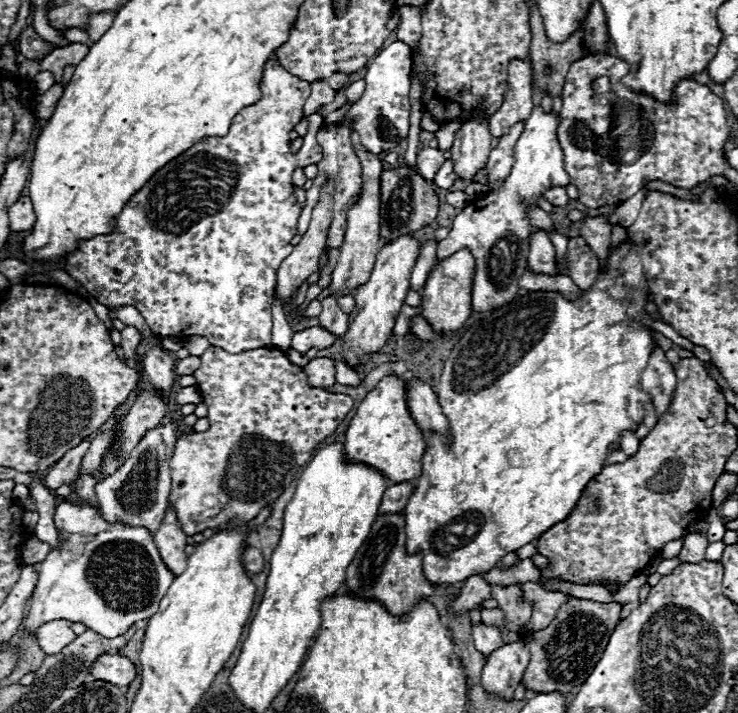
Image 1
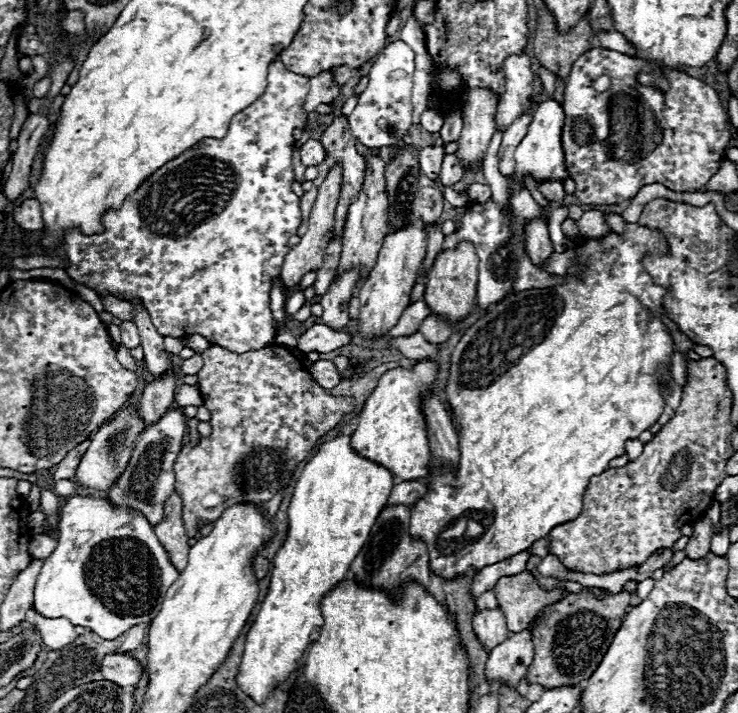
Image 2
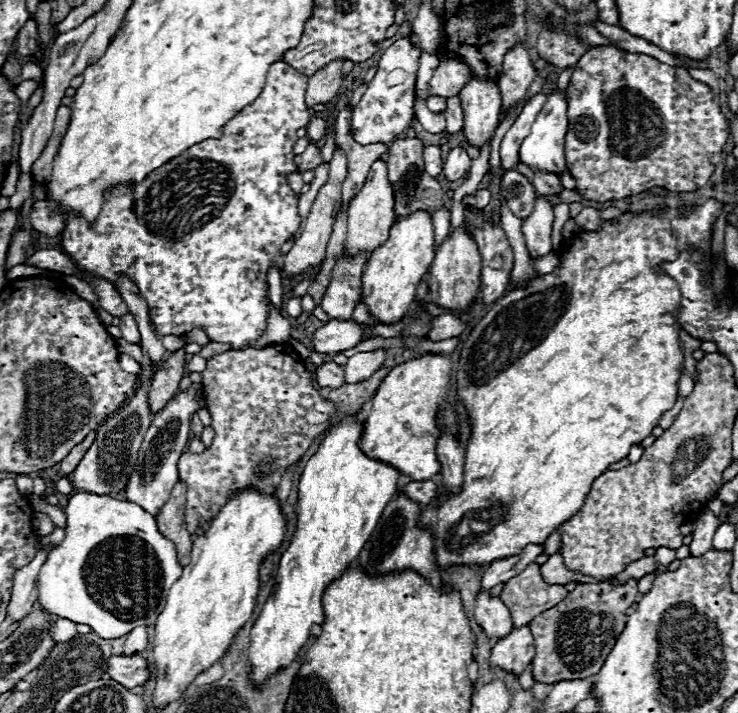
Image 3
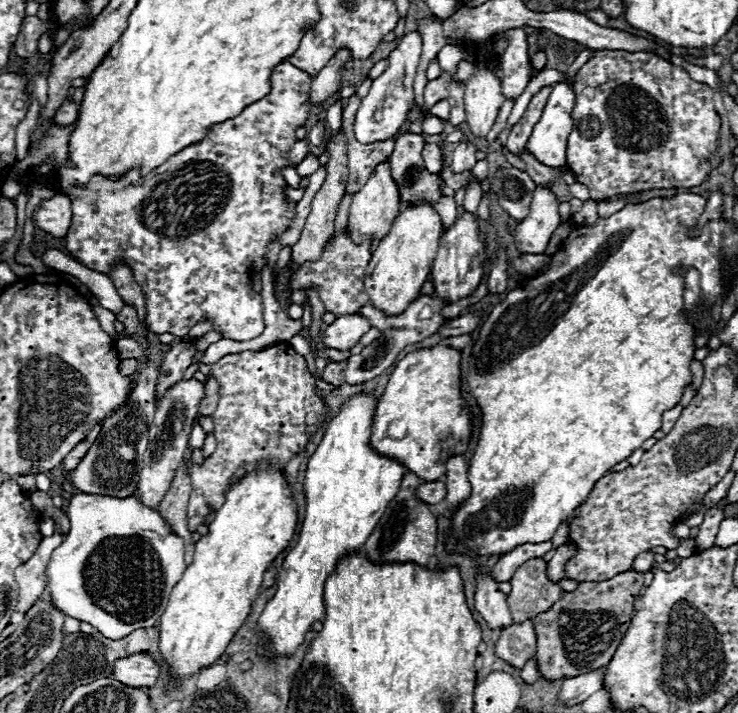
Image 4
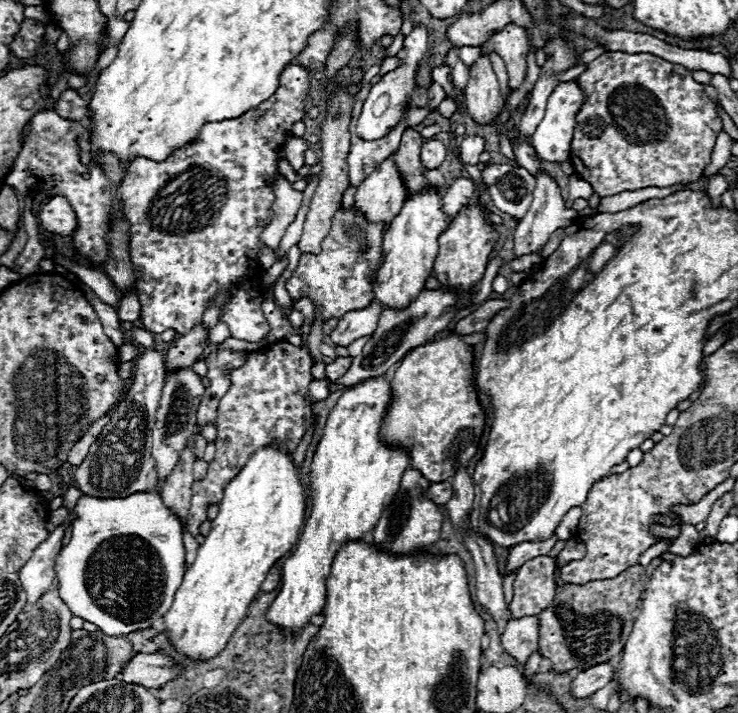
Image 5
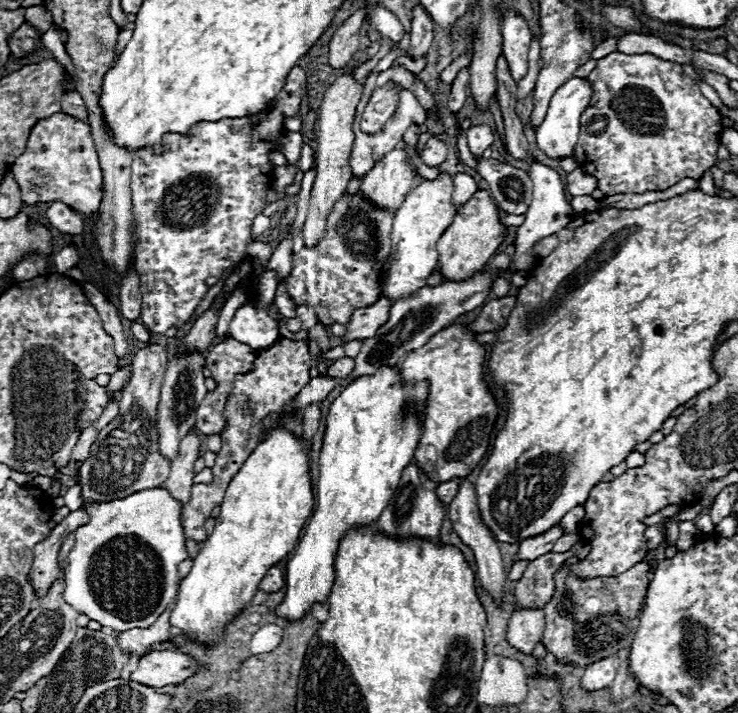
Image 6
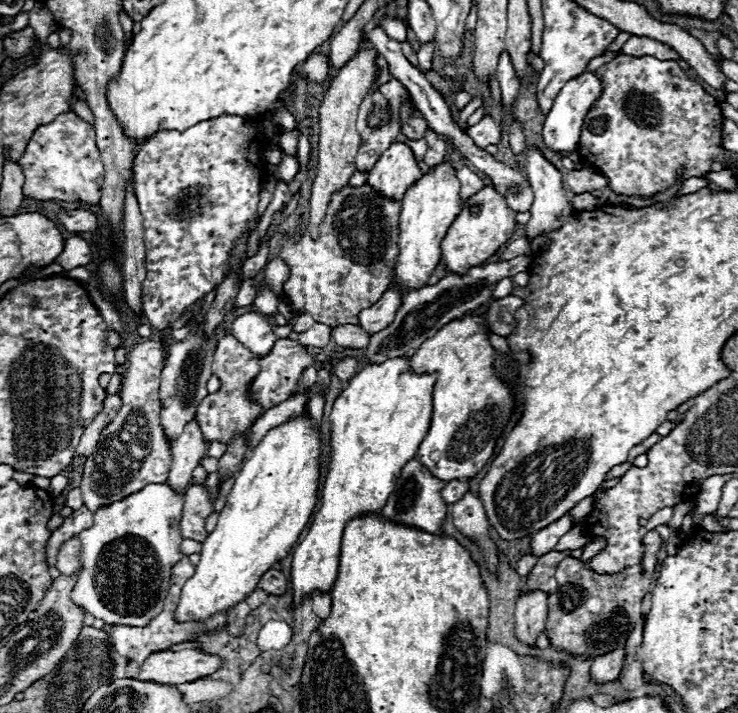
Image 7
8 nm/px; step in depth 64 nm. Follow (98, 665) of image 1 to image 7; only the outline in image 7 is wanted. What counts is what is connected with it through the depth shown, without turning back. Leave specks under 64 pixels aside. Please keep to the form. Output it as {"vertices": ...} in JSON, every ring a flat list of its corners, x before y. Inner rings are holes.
{"vertices":[[194,648,180,652,152,652,140,666,136,680,156,684,184,684,216,672,220,664,222,662,218,656,206,656]]}

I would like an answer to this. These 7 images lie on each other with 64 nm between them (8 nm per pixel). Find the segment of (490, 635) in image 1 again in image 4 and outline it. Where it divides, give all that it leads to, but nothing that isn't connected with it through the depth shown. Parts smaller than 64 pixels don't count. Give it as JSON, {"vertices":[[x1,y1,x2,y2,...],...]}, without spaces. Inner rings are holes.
{"vertices":[[488,574,478,576,474,608,486,620,490,630,504,630,512,624,506,596,498,590,498,584]]}

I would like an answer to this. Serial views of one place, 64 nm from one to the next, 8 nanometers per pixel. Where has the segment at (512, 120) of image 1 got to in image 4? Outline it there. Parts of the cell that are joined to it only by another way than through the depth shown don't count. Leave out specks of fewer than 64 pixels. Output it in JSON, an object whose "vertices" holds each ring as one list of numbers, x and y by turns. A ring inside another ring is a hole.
{"vertices":[[510,28,500,36,508,38,508,46,500,56,502,66,502,94,516,100,532,78,532,64,528,56,528,42,522,28]]}

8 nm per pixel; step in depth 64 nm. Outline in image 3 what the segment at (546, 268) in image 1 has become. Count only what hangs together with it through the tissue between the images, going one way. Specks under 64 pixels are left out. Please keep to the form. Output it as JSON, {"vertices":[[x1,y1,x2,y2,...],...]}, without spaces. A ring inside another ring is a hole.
{"vertices":[[544,196,536,198,534,212,522,222,522,234,524,234,526,248,532,258,540,258,552,252,552,244,550,244,552,222,554,222,552,208,554,206,550,204,548,198]]}

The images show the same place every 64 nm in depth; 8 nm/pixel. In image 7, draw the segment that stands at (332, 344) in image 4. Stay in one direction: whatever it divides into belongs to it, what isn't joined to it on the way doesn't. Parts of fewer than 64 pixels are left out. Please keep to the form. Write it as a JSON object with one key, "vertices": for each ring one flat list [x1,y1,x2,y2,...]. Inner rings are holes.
{"vertices":[[390,288,382,294,382,298,370,306,370,308,364,308,360,314,358,314,358,326,368,332,370,336,374,332,380,332,382,328,386,328,386,324,390,324,390,320,394,320,394,312,398,310,398,304,400,304,400,298,402,298,402,292]]}

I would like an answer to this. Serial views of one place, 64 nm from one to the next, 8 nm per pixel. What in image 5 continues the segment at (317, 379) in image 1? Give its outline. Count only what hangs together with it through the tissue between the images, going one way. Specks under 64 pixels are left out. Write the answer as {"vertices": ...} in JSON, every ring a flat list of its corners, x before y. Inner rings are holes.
{"vertices":[[350,356,348,358,336,358,332,364,326,364,326,378,330,382,336,382,338,378,342,378,346,374,346,370,350,368]]}

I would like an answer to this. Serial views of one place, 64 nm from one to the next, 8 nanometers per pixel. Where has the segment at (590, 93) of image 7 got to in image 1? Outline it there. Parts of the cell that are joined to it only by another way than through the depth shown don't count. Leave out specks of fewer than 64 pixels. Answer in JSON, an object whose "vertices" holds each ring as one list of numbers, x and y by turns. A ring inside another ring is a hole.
{"vertices":[[534,108,514,146,516,162,510,176,504,180,504,186,484,198,490,200,486,206,482,206,482,198,478,198,472,200,460,214,456,214,448,236,436,246,436,264,438,260,448,258,462,248,468,248,474,256,476,268,470,292,474,312,492,312,510,304,518,296,518,282,526,270,526,258,530,250,528,242,534,234,534,226,528,220,528,210,538,206,538,200,544,198,548,188,570,184,568,172,564,170,564,154,556,138,556,128,558,116,544,114,540,108]]}

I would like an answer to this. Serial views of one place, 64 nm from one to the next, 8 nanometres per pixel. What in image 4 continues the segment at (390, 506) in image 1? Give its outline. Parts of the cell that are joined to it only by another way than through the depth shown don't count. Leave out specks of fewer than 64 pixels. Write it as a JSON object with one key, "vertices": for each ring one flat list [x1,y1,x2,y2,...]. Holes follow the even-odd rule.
{"vertices":[[426,482,416,488,416,496,426,504,438,504,446,496,446,484,444,482]]}

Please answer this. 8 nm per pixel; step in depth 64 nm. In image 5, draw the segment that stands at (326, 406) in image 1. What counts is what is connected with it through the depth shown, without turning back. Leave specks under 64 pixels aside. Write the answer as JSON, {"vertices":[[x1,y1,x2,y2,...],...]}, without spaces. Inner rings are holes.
{"vertices":[[278,340,278,342,268,344,256,352,248,352,244,364,240,368,234,368,228,372,230,388,222,396,220,406,218,406,218,416,216,416,216,430,218,430,216,456,212,462,208,462,206,476,192,484,192,502,190,502,190,510,188,510,188,532,192,536,200,534,198,528,206,520,208,506,212,506,212,504,218,506,222,502,226,484,234,476,238,476,240,468,248,462,248,458,254,452,258,452,264,446,272,446,272,444,276,444,280,450,284,450,288,454,292,454,296,450,296,446,300,444,300,440,304,438,306,430,312,424,314,402,308,398,308,386,314,378,310,374,310,368,312,368,312,356,306,348,296,348,286,340]]}

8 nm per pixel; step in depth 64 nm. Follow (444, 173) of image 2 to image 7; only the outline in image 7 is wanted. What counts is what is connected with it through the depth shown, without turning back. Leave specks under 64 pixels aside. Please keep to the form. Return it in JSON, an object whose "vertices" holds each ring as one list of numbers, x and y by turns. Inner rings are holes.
{"vertices":[[484,116,478,124,474,124,472,128,466,130,466,134,472,138,472,142,482,150,490,144,498,144,500,142,500,132,502,132,502,124,492,120,490,116]]}

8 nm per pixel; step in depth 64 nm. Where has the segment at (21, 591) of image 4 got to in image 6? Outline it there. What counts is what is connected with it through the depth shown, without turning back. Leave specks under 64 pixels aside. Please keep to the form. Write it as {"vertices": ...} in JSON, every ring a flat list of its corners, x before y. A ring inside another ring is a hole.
{"vertices":[[82,510,70,512,56,528,52,528,50,536,44,542,34,546,34,562,28,572,28,580,36,596,42,596,44,590,48,590,50,584,60,576,60,568,58,568,60,544,70,532,78,528,78,524,86,524,86,512]]}

